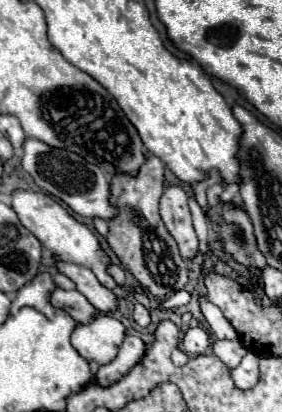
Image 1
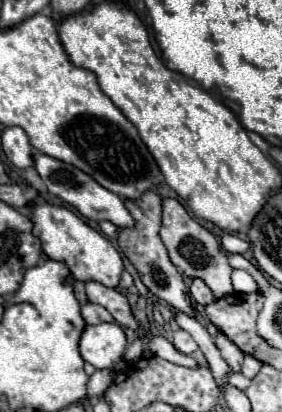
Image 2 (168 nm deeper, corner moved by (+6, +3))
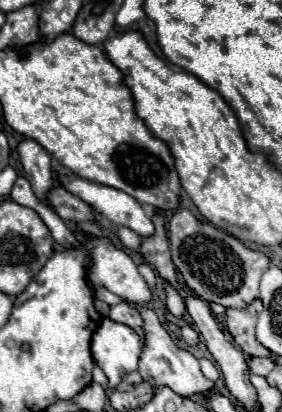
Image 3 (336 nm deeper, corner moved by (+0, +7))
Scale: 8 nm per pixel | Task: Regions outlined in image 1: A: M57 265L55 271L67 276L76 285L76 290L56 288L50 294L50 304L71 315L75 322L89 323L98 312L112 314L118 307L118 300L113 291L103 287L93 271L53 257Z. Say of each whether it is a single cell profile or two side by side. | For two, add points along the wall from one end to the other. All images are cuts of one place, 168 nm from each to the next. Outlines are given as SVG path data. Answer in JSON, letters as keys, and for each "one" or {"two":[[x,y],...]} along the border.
{"A":{"two":[[75,290],[78,290],[97,312]]}}

